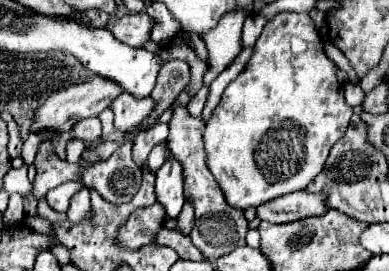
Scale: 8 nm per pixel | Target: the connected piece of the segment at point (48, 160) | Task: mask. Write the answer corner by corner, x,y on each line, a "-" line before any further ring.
37,132
41,138
39,152
35,156
37,176
33,180
33,192
37,196
45,196
51,188
79,178
79,164
69,164
67,160
59,158
55,152
55,140
61,132

